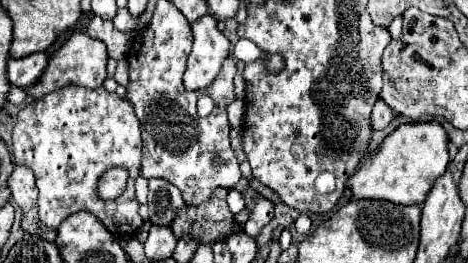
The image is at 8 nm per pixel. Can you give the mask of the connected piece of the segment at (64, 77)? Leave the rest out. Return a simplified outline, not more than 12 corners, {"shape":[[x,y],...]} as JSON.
{"shape":[[73,33],[35,87],[37,101],[57,87],[97,89],[107,73],[105,43]]}

